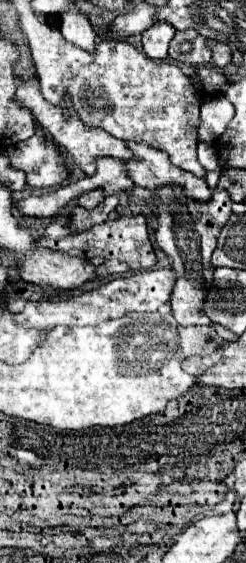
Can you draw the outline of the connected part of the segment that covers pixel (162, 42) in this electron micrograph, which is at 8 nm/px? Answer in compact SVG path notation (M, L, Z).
M155 22L149 30L143 34L143 50L153 60L167 60L167 46L169 40L175 36L173 26L167 22Z

